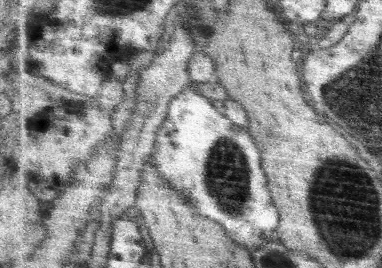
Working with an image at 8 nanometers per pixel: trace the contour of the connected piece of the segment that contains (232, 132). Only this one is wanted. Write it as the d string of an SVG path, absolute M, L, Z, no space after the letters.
M193 81L171 102L168 118L157 136L154 155L159 173L165 175L171 187L183 191L201 215L227 227L227 233L237 243L243 243L243 247L257 251L271 243L271 237L277 237L281 213L273 201L261 149L247 129L218 112L213 100L197 90Z

